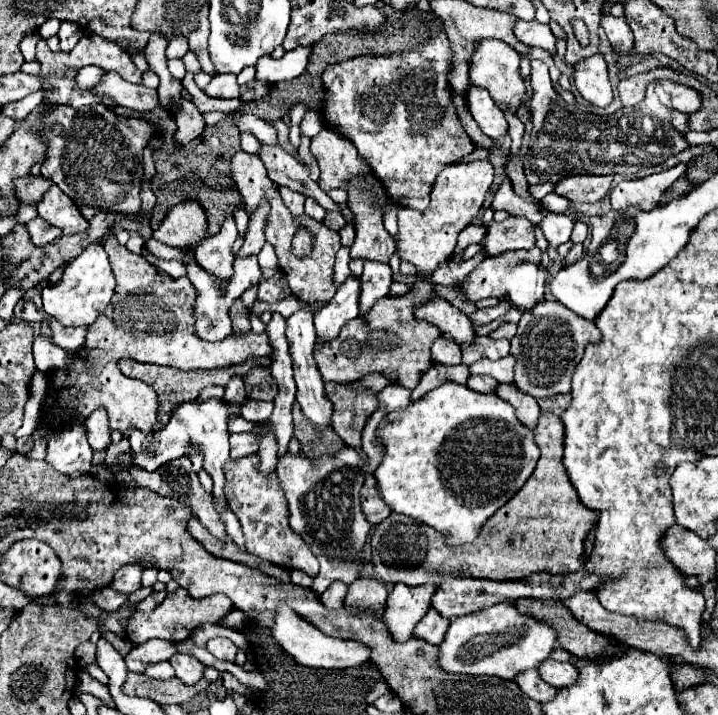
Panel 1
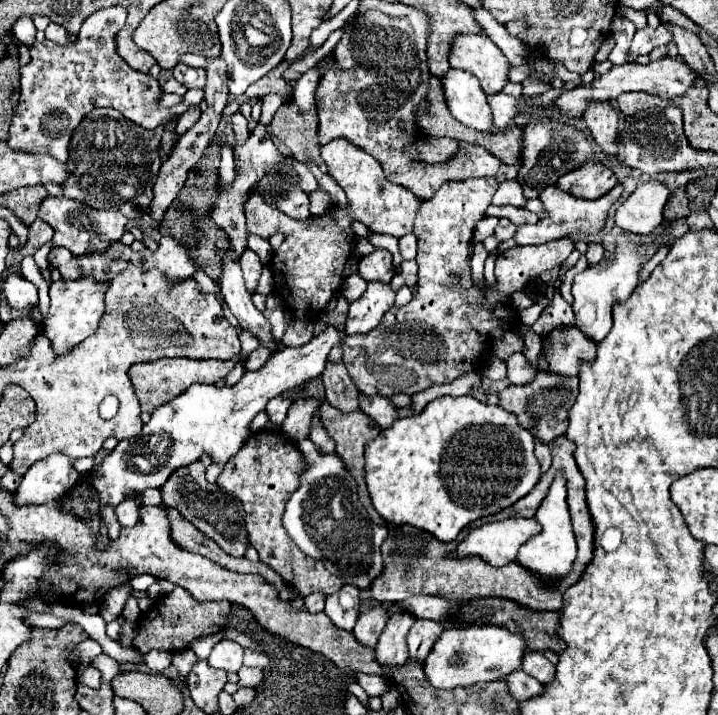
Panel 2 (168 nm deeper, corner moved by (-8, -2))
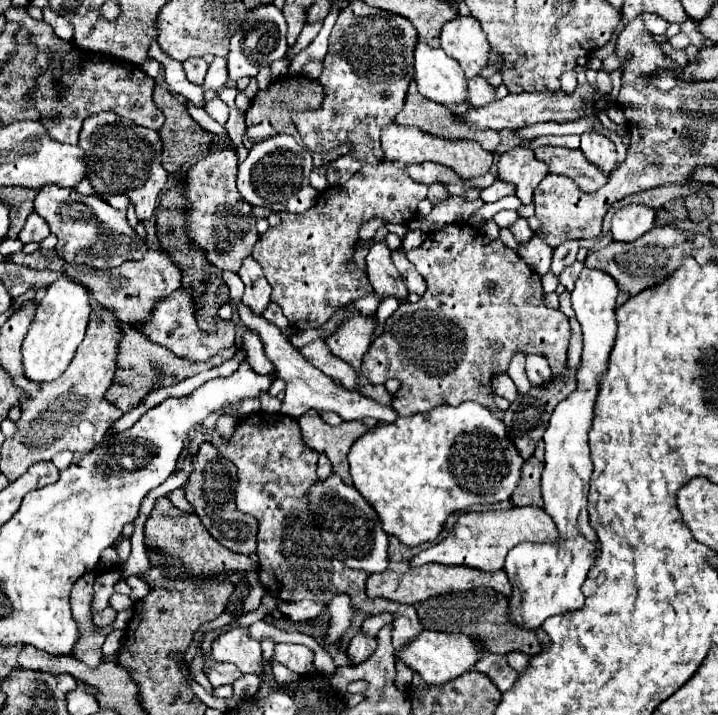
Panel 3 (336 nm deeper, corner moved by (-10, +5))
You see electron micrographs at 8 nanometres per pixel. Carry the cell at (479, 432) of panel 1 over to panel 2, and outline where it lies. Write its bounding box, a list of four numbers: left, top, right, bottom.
[365,395,539,541]

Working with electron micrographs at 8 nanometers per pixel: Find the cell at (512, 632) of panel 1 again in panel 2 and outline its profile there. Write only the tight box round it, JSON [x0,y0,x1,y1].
[423,627,527,689]

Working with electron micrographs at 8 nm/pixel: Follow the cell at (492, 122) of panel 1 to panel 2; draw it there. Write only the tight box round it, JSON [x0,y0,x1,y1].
[441,69,493,131]

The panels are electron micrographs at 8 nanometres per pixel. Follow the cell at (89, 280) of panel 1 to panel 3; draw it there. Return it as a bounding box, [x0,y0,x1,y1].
[23,276,91,382]

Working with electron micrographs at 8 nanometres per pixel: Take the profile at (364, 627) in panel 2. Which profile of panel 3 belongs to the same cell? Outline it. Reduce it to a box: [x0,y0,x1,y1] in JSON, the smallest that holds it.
[347,632,377,664]

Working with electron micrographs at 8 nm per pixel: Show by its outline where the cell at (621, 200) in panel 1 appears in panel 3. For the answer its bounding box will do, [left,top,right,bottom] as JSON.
[611,204,655,242]

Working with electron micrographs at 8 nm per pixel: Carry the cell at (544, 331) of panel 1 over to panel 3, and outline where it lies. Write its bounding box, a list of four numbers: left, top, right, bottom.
[559,262,583,292]

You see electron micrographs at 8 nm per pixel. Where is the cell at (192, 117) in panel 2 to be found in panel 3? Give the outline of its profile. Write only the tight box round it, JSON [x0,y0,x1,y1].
[201,58,227,90]

